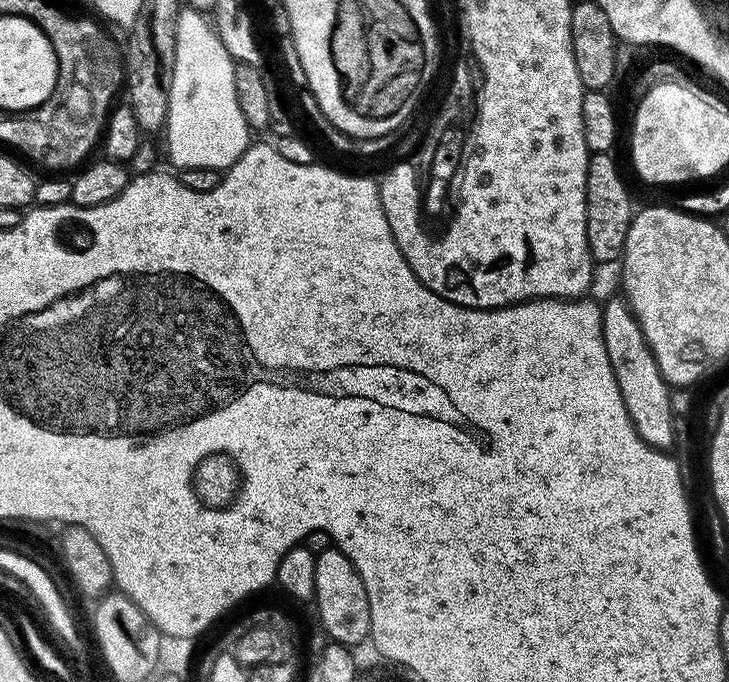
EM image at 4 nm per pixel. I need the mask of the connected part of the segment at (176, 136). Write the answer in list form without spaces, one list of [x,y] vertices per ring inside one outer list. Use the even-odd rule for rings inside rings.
[[[232,60],[228,68],[173,68],[164,135],[168,142],[168,156],[174,165],[227,170],[248,148],[252,132],[238,106],[235,65]]]

